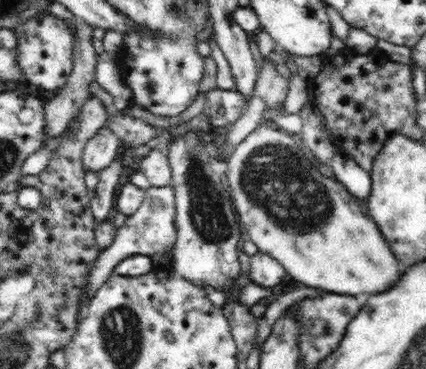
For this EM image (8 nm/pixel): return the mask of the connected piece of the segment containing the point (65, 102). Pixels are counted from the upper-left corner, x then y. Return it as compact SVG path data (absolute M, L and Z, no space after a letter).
M78 22L76 28L74 28L73 70L68 75L67 83L57 90L57 95L43 106L44 121L46 121L46 126L44 126L44 133L46 133L45 144L48 138L54 140L55 136L64 134L70 120L80 114L81 108L88 98L88 86L95 81L95 66L98 58L98 54L92 47L92 31L93 27L87 22Z

